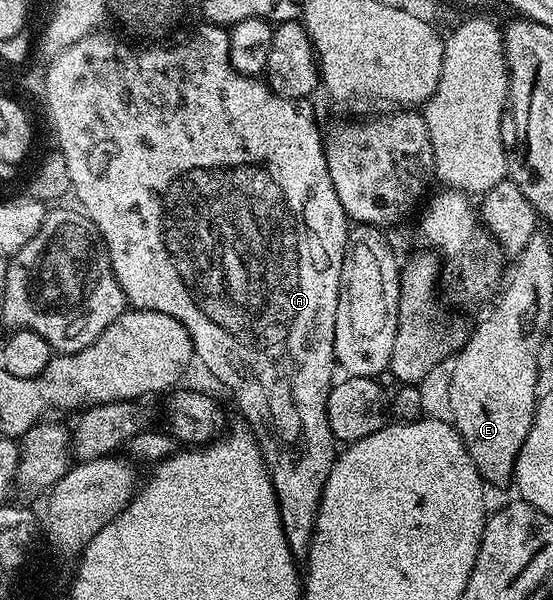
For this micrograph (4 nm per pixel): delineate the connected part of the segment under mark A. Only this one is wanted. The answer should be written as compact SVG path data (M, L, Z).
M213 24L211 28L203 30L201 37L173 52L129 51L117 44L111 31L102 31L92 31L88 40L74 48L62 50L46 68L43 97L47 106L46 116L52 119L50 128L55 135L58 151L66 158L72 192L82 202L84 215L94 222L108 247L110 266L114 270L114 278L118 278L118 286L122 286L125 301L132 308L154 310L158 314L170 314L170 318L176 318L186 328L186 334L190 334L195 359L201 360L208 367L209 374L217 376L232 391L232 400L237 410L252 423L250 431L264 455L286 542L292 547L293 556L303 557L312 543L322 490L338 455L338 441L328 425L328 395L334 383L332 370L337 367L334 352L335 315L338 311L339 278L350 229L348 215L342 210L342 202L338 202L338 193L334 191L334 182L330 182L322 128L320 132L307 99L282 98L263 79L244 76L232 68L227 27Z

